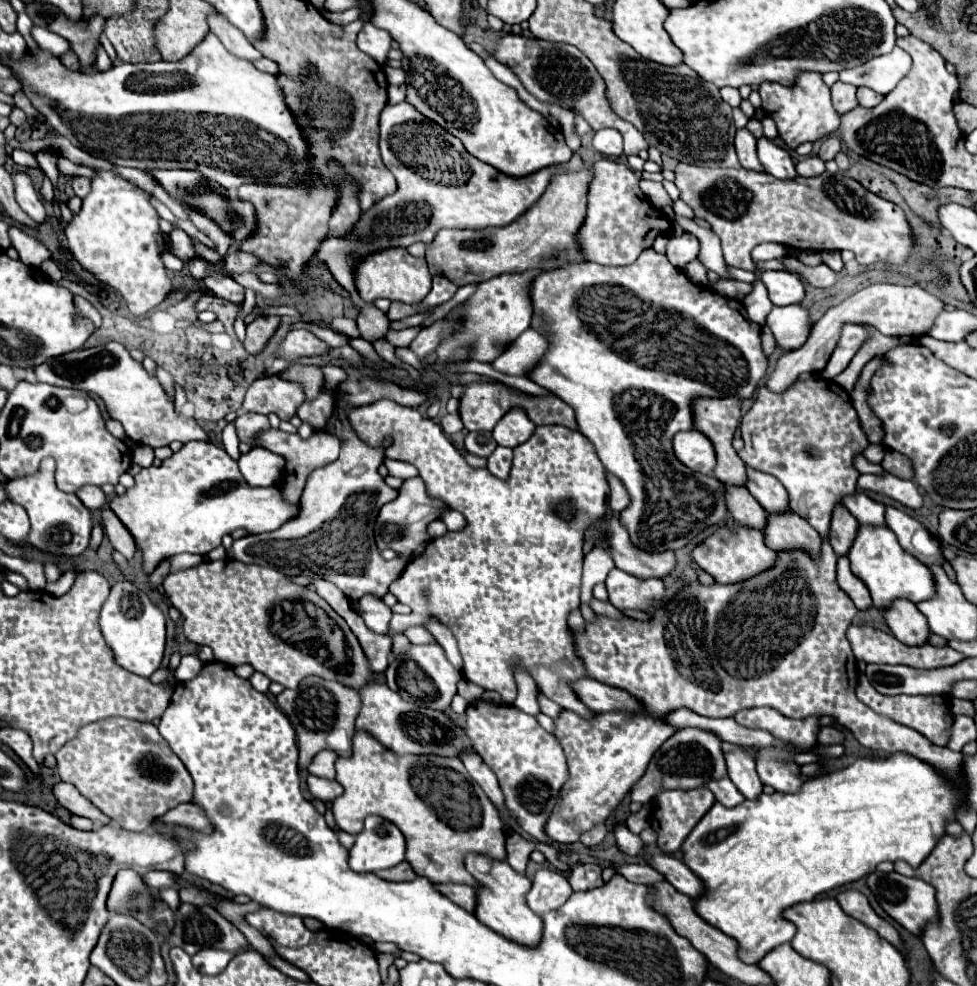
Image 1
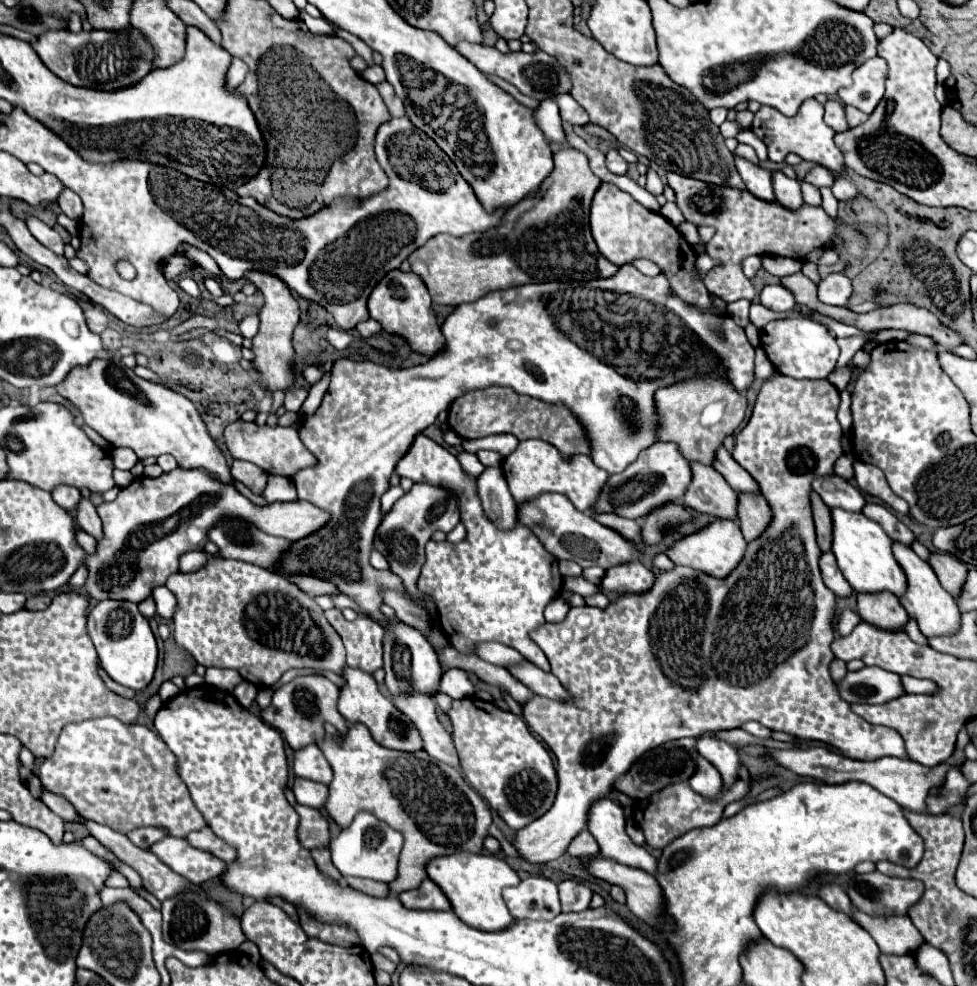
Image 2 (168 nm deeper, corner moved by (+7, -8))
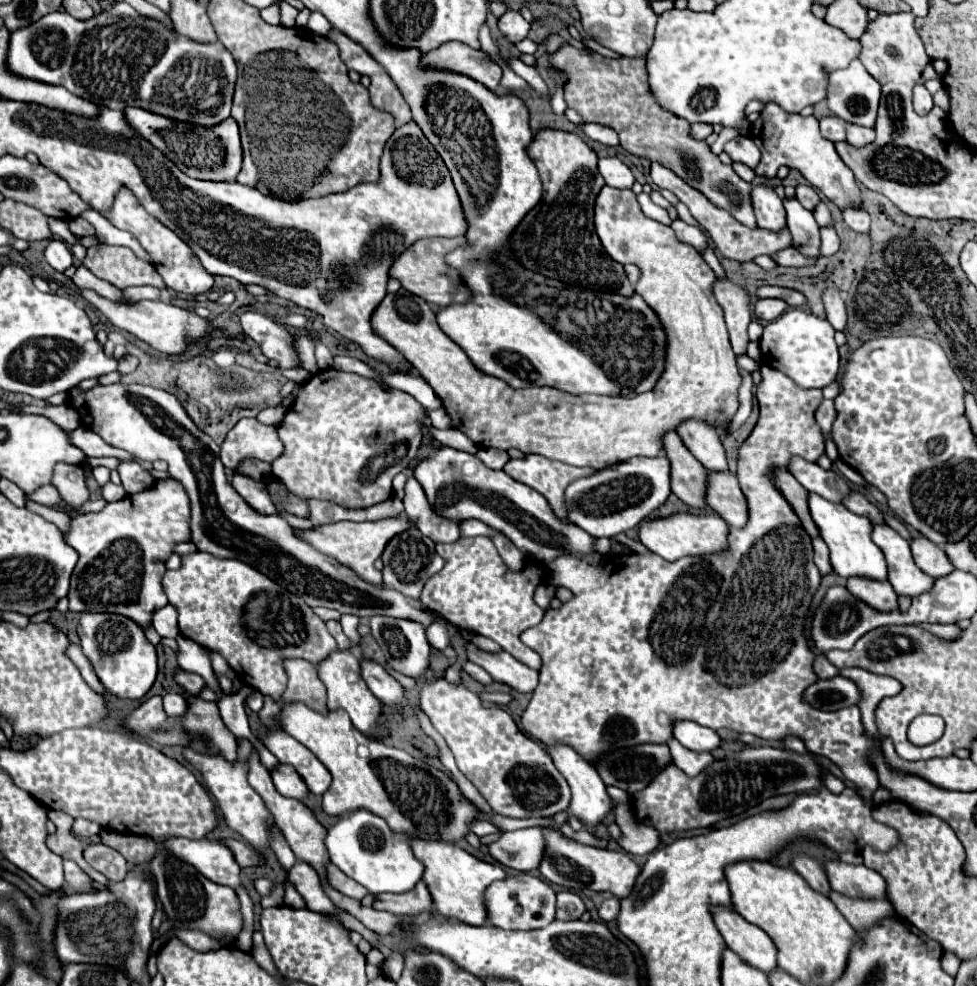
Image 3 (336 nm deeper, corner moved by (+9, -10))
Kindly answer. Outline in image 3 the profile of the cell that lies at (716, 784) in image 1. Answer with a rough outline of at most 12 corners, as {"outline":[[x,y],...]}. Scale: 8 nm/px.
{"outline":[[666,741],[672,763],[686,775],[696,777],[714,757]]}

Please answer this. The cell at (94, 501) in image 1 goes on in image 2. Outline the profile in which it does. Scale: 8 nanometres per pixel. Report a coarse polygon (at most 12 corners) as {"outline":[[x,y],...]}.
{"outline":[[56,487],[52,497],[66,511],[74,511],[82,493],[76,487]]}

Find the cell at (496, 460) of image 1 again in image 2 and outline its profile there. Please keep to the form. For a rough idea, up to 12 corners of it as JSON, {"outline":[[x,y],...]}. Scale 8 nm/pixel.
{"outline":[[486,467],[478,493],[492,523],[512,527],[516,503],[500,467]]}

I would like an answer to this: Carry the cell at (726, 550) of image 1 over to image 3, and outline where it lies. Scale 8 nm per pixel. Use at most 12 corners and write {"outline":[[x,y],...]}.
{"outline":[[674,513],[640,525],[648,551],[676,561],[726,549],[718,515]]}

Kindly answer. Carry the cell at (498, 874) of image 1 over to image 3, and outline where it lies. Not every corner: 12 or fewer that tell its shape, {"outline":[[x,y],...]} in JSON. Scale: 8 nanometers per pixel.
{"outline":[[410,839],[446,919],[484,925],[484,891],[504,879],[458,845]]}

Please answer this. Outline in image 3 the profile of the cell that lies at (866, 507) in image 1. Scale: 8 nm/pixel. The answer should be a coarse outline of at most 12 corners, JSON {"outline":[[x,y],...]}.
{"outline":[[792,457],[788,471],[808,491],[840,503],[850,491],[842,475]]}

